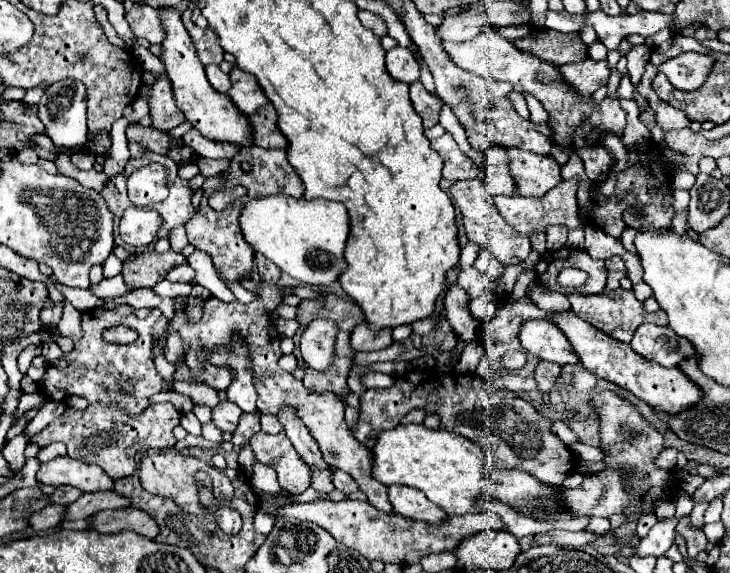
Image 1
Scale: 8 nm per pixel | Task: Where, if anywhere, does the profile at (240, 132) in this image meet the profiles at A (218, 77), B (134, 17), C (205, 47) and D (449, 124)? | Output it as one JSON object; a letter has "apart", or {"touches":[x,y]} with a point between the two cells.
{"A":{"touches":[211,83]},"B":{"touches":[163,26]},"C":{"touches":[193,44]},"D":"apart"}

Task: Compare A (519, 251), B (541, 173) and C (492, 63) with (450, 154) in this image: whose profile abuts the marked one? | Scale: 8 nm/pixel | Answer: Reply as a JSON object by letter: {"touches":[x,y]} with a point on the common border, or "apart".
{"A":{"touches":[467,179]},"B":"apart","C":"apart"}

